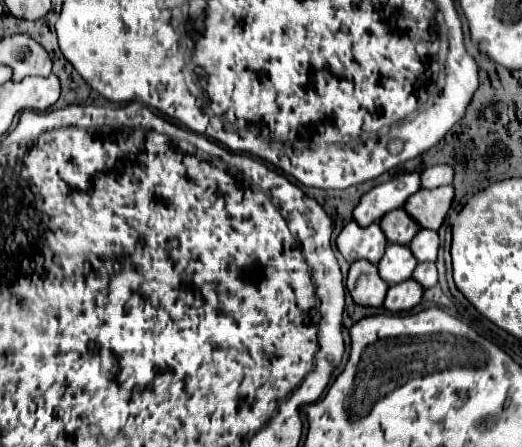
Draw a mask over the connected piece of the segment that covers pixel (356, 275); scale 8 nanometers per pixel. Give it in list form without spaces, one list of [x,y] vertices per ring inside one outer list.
[[[358,259],[350,265],[346,287],[358,305],[380,307],[384,303],[390,285],[384,285],[378,267],[374,263],[368,263],[366,259]]]

